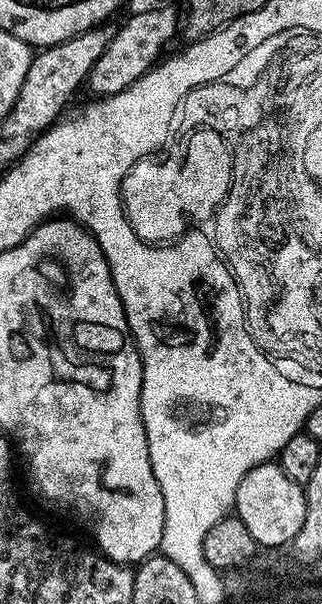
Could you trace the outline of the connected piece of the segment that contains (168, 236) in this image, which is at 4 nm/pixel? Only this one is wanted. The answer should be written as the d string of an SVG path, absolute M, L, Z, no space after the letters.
M205 128L191 133L186 138L185 153L179 163L175 159L157 160L157 157L143 157L128 171L121 182L121 204L129 224L145 243L163 245L172 242L188 230L189 225L208 222L217 212L229 192L233 177L232 151L224 137L214 130Z

